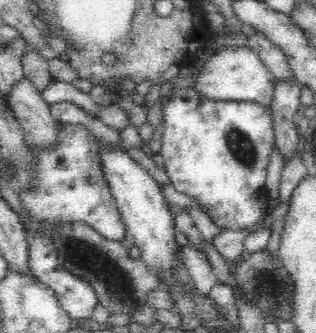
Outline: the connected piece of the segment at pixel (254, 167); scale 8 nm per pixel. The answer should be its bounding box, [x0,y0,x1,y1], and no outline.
[161,88,273,228]

